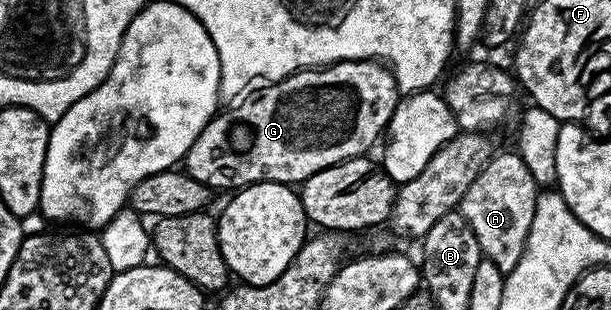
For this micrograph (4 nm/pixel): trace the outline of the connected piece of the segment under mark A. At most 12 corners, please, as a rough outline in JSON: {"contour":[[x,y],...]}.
{"contour":[[496,153],[457,210],[482,257],[517,268],[540,187]]}

